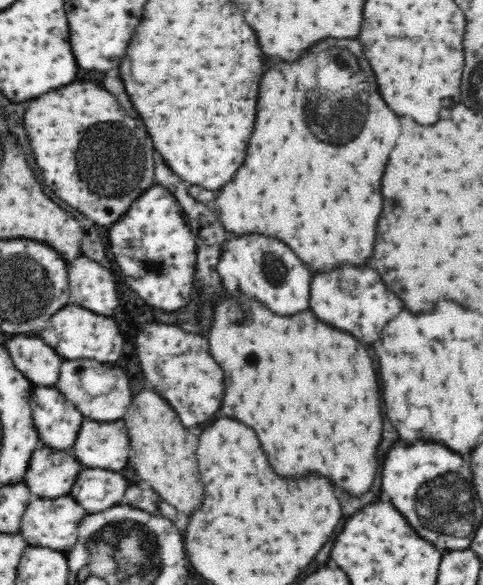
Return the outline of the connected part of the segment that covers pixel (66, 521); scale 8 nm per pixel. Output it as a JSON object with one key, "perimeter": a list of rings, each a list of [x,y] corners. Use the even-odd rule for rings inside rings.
{"perimeter":[[[71,495],[61,496],[59,499],[33,497],[25,510],[20,534],[28,546],[49,547],[66,554],[77,544],[80,523],[87,514]]]}

